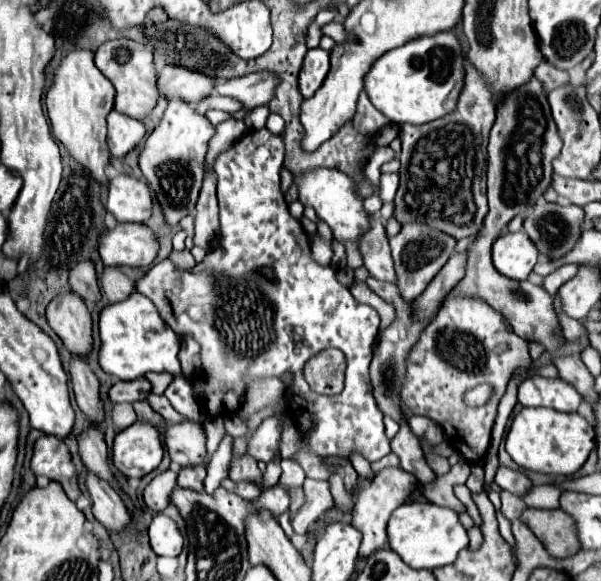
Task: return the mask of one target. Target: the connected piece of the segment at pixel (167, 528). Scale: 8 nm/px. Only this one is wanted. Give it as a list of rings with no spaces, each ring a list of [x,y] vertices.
[[[156,515],[148,527],[150,535],[150,545],[156,555],[164,557],[178,557],[178,553],[184,547],[184,539],[178,531],[178,525],[166,517],[166,515]]]

